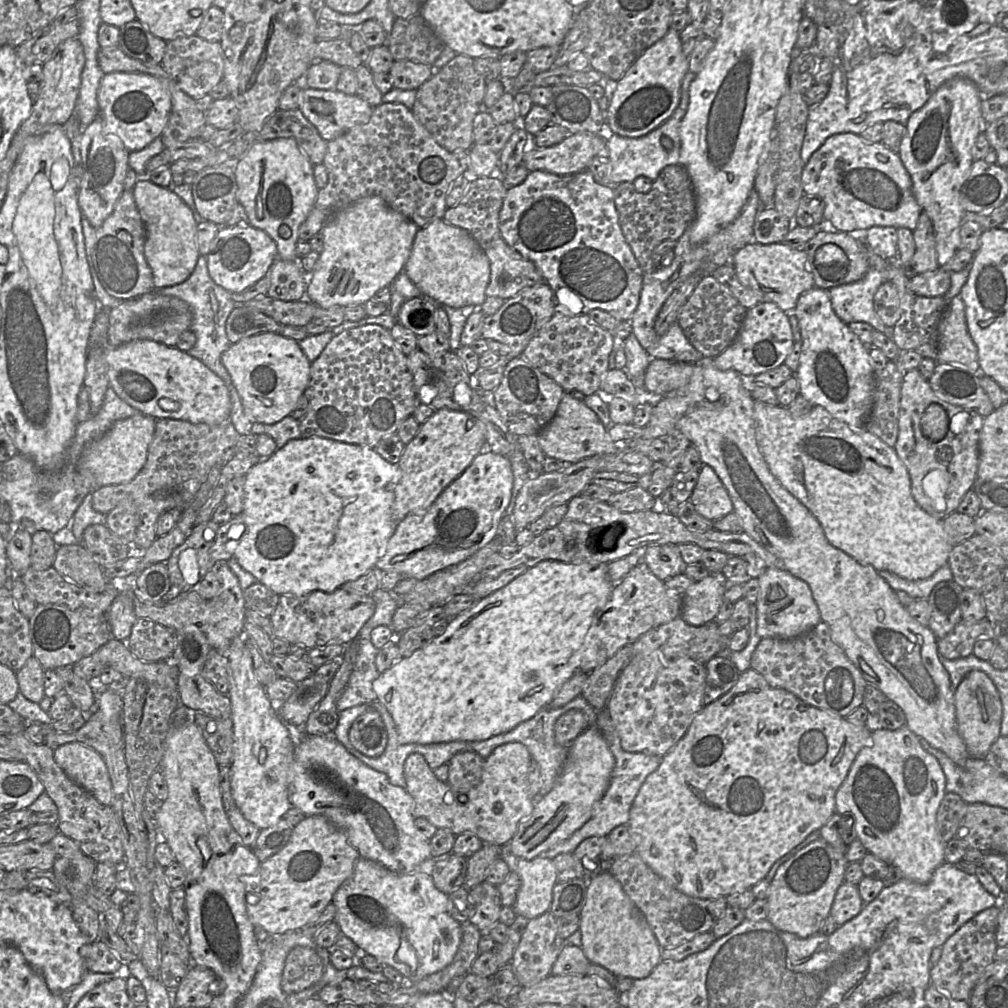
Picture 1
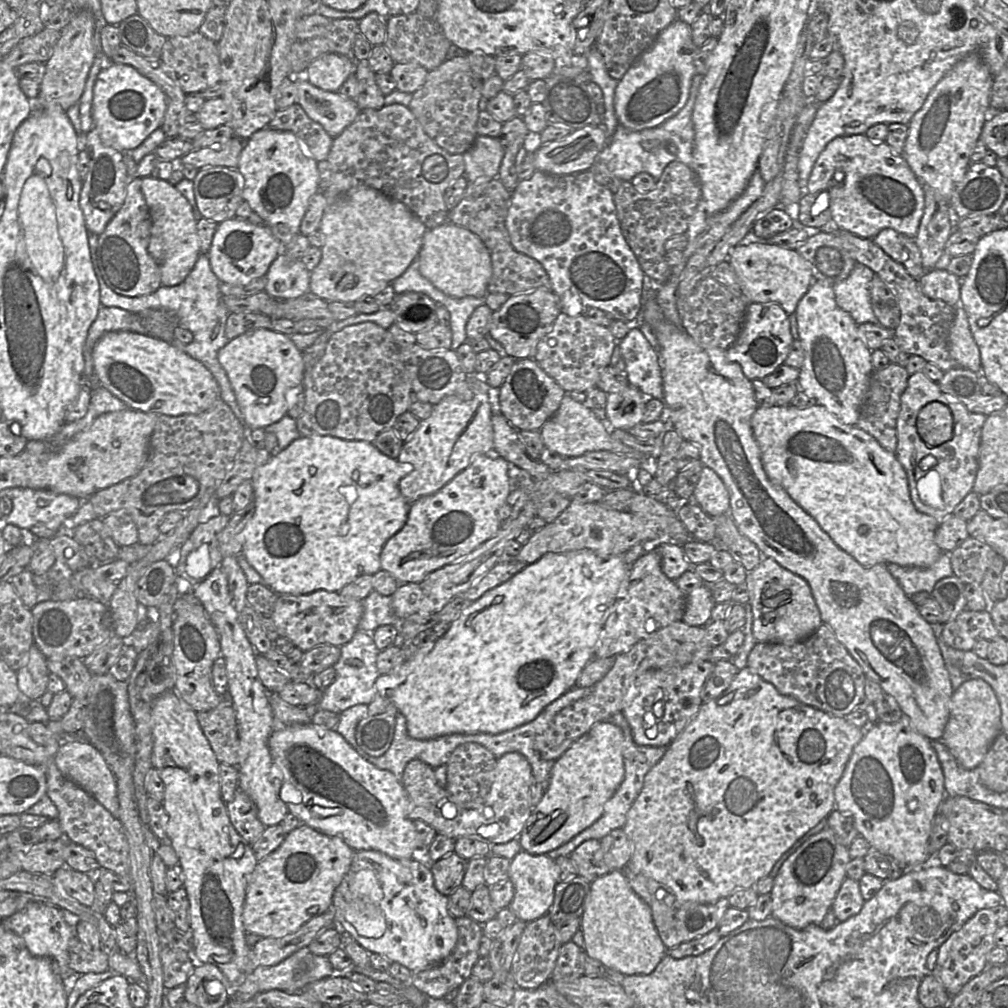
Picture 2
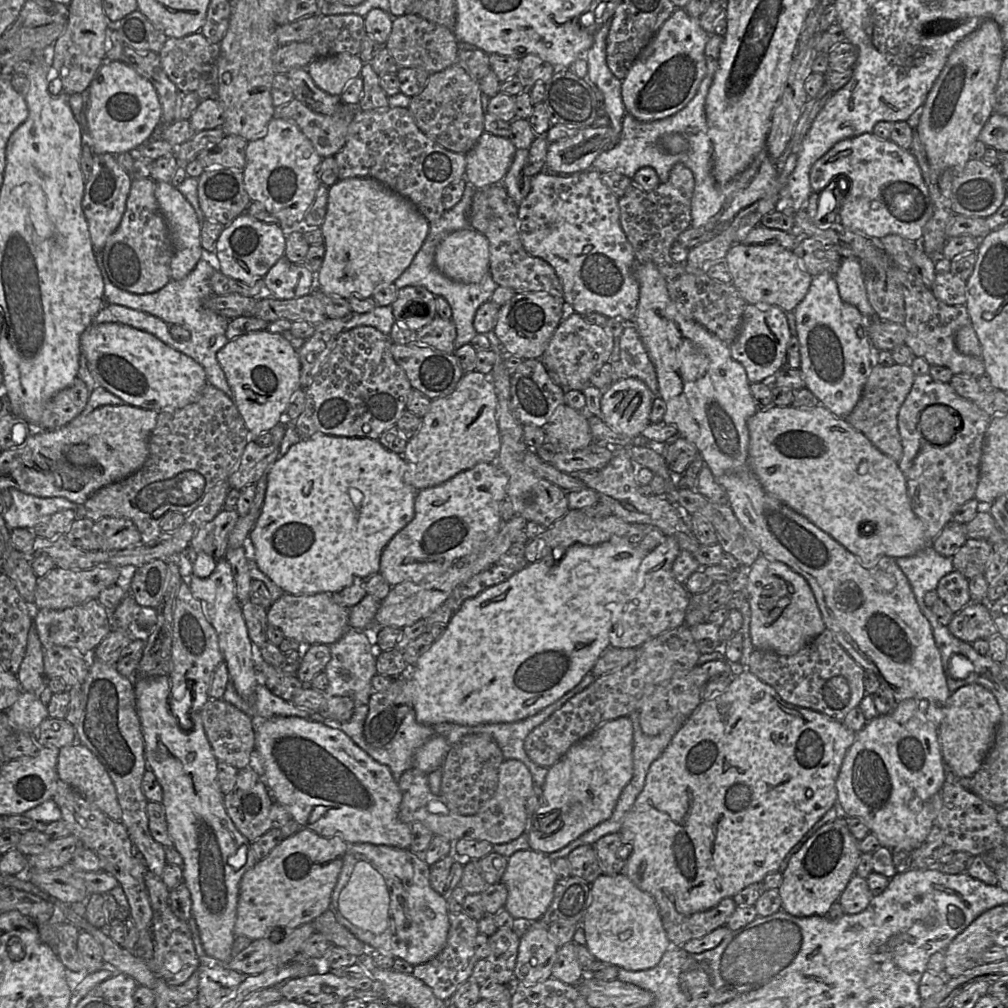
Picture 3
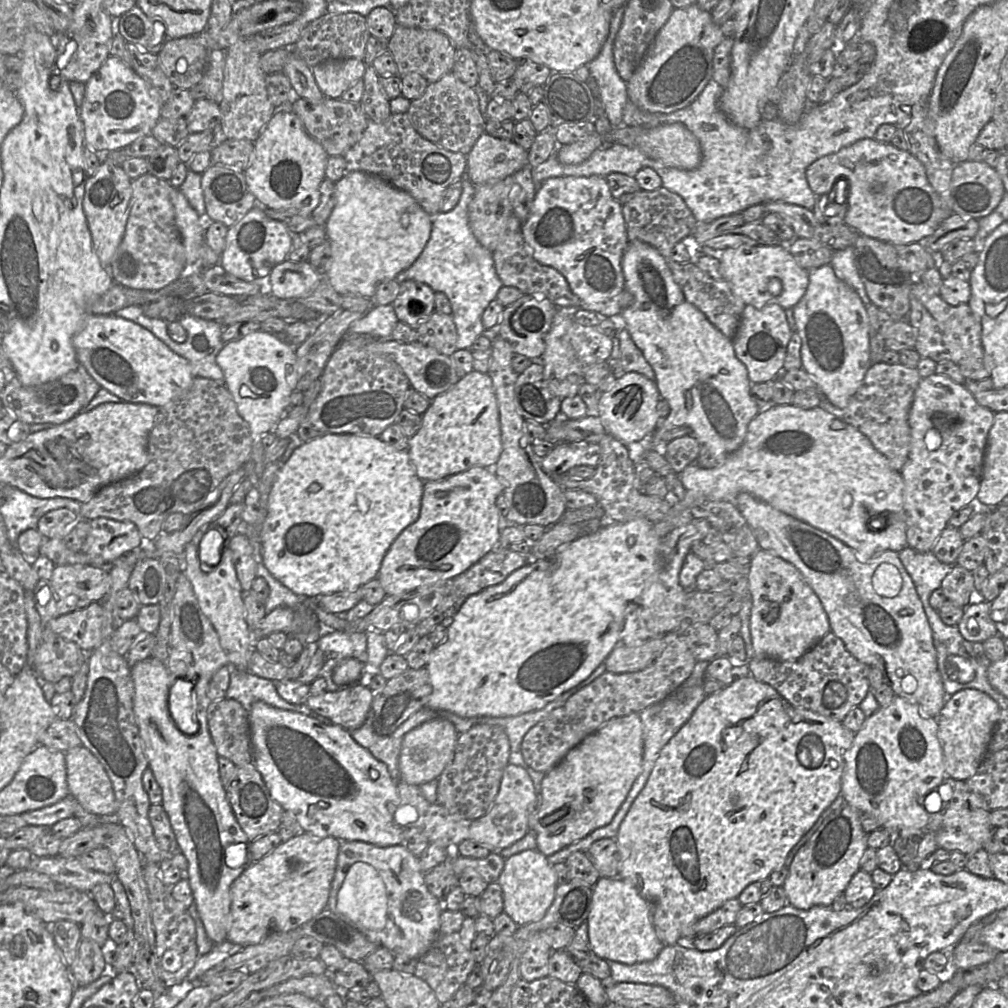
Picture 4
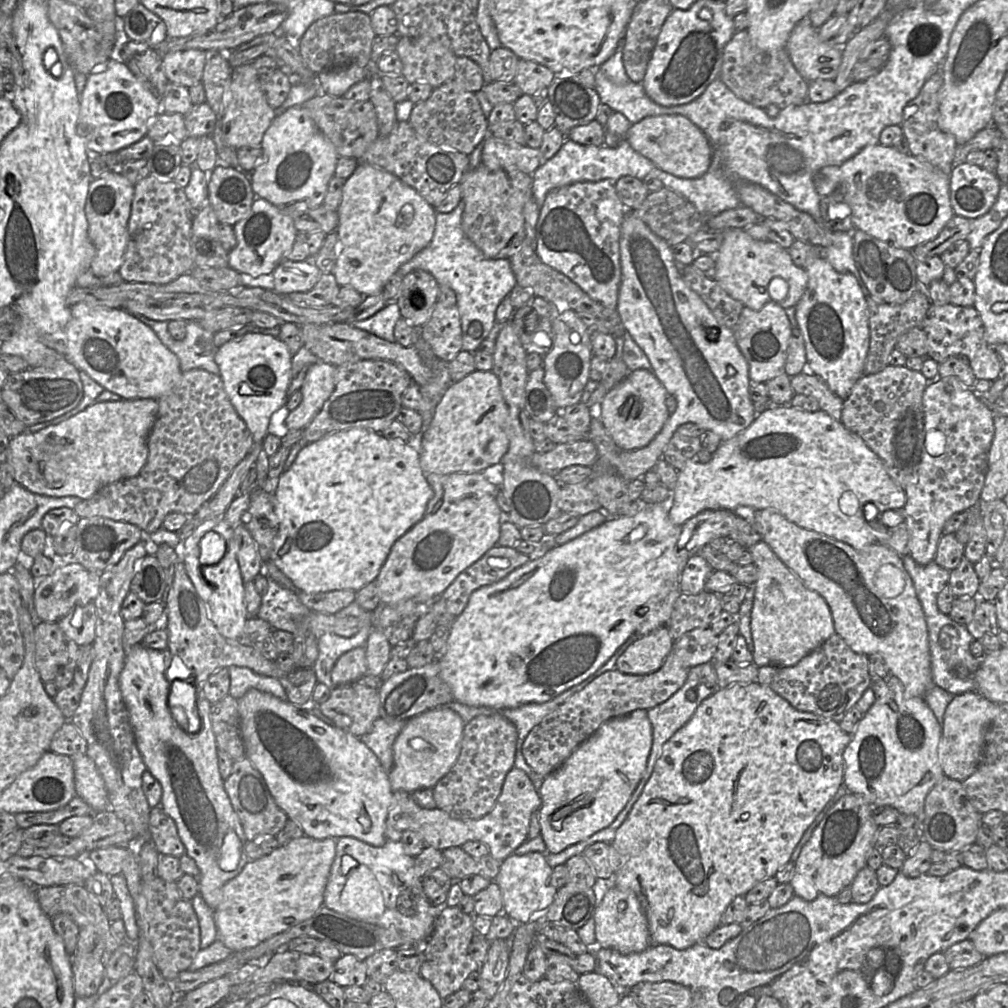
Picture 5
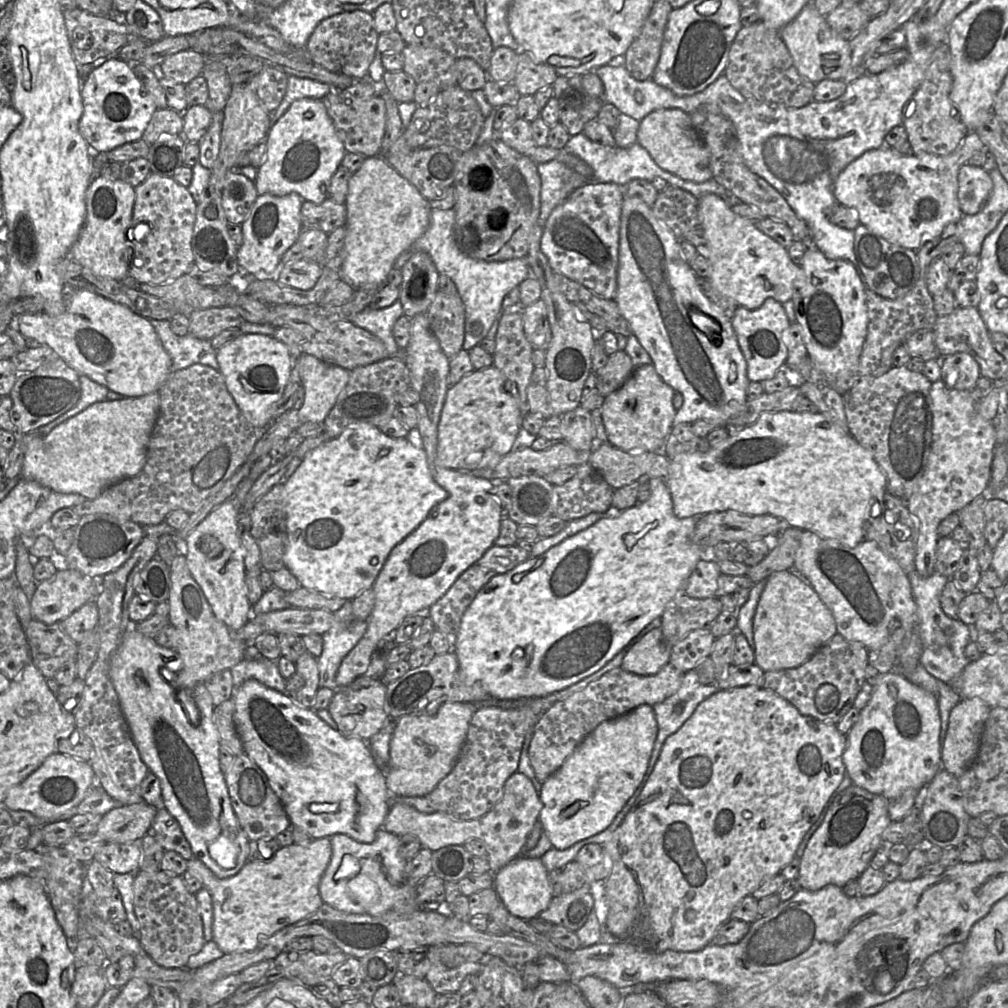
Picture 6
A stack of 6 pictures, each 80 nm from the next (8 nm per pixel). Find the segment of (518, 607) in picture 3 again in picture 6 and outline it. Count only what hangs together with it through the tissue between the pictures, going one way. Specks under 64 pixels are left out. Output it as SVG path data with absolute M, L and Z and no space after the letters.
M659 478L650 480L650 487L651 495L647 501L620 512L604 515L587 529L568 537L542 555L530 557L512 570L494 576L480 589L462 617L457 636L452 638L452 650L458 658L460 679L466 686L481 685L493 698L502 700L546 697L600 670L648 624L661 618L667 605L683 592L683 587L696 564L703 559L704 550L691 540L700 516L687 518L675 516L666 480Z

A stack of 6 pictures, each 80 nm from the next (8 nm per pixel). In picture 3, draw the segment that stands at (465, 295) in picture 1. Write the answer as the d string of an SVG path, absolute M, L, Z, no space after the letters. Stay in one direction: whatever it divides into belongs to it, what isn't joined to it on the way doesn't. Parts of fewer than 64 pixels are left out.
M474 229L454 231L437 246L435 264L442 274L454 281L479 283L490 273L489 242Z

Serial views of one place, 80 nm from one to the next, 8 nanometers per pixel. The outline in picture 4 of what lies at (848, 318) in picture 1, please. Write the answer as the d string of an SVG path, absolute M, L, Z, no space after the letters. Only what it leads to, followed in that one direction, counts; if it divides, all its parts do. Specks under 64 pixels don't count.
M854 246L834 251L829 265L833 268L837 278L848 284L857 292L865 306L870 304L871 301L855 264Z

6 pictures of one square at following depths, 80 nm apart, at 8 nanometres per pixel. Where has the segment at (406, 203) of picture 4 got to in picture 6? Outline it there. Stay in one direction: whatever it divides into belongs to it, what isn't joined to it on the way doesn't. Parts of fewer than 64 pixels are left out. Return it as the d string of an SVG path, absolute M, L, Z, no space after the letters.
M377 155L366 158L361 167L351 176L344 204L347 209L347 220L345 257L340 267L340 279L354 290L381 288L387 284L388 274L394 267L398 256L428 229L432 210L429 201L382 156Z

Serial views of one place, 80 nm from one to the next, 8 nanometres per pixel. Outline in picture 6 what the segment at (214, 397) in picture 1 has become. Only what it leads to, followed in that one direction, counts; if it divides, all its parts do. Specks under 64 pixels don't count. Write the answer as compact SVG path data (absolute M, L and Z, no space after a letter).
M77 289L65 311L58 316L45 312L25 313L15 315L14 324L26 339L34 339L42 346L50 347L75 371L125 397L139 397L158 391L171 373L171 358L148 318L86 289Z

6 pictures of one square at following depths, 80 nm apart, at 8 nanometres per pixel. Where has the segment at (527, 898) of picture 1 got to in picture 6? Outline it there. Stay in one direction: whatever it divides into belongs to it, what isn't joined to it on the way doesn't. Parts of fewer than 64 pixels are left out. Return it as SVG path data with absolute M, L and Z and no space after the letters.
M519 856L494 874L494 889L512 915L529 921L547 909L553 898L548 873L540 858Z

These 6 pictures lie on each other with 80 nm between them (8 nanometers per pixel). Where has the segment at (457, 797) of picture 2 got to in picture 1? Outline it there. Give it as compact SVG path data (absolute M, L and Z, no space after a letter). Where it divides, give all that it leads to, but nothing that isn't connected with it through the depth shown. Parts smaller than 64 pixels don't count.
M473 751L455 754L448 762L448 783L459 794L479 784L485 759Z

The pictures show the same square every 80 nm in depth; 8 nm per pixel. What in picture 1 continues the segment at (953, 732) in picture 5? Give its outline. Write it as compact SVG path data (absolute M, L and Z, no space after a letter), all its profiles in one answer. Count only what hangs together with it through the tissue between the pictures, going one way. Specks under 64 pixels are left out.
M970 671L954 691L954 704L958 733L969 757L984 759L992 744L1000 736L1002 704L994 683L983 671Z

